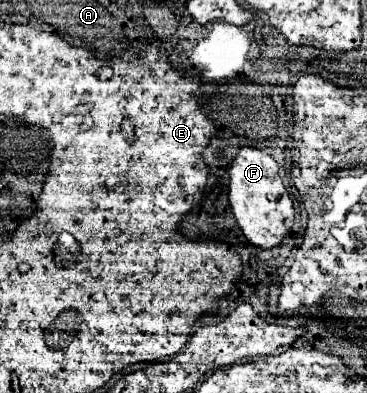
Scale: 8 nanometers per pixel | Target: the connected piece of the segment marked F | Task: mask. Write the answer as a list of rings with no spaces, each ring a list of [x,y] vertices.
[[[243,146],[229,168],[229,206],[245,238],[261,248],[283,242],[293,226],[293,202],[279,178],[277,162],[259,148]]]

